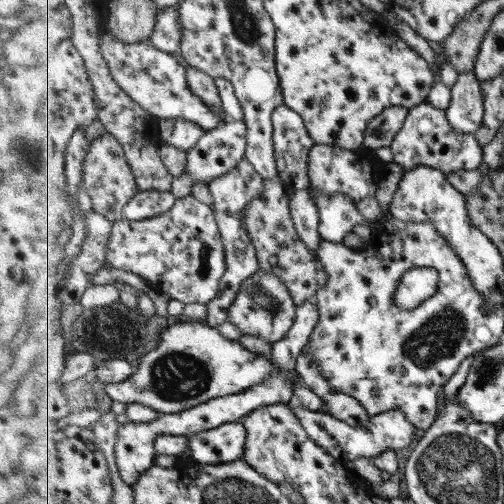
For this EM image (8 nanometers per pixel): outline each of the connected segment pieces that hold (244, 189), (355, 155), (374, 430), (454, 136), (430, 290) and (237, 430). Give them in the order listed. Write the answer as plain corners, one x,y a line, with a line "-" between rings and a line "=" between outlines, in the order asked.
245,156
233,171
224,174
221,178
215,178
213,182
209,183
211,194
214,196
212,209
224,240
228,269
220,284
220,294
208,304
208,313
204,321
207,325
218,327
228,321
229,309
232,307
233,301
236,300
237,293
241,290
245,280
261,269
254,240
244,223
244,210
248,208
249,203
253,202
253,199
262,194
265,187
264,180
261,173
256,171
252,161
=
326,144
315,145
310,153
309,174
311,189
320,193
334,195
345,193
357,202
362,198
375,197
378,184
386,177
386,164
374,151
363,146
357,151
=
295,401
291,402
291,406
294,408
295,416
299,418
301,426
305,428
305,432
314,441
317,441
317,444
320,444
327,452
332,453
337,460
344,464
363,457
373,460
373,458
388,450
407,448
415,440
415,424
407,419
405,412
399,409
377,414
377,416
371,417
363,425
353,427
349,426
347,422
333,417
325,410
309,410
309,408
303,407
=
423,103
410,109
402,131
392,142
393,159
405,170
420,166
439,168
444,173
455,170
473,170
482,165
483,150
474,133
456,132
449,122
446,110
=
435,267
411,268
401,276
395,292
395,304
406,310
414,309
437,291
439,281
440,272
=
229,422
188,439
191,457
199,463
221,464
245,458
247,430
242,422

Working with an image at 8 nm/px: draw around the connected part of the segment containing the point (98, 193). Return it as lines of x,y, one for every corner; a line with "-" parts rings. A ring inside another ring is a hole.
101,127
91,132
90,149
84,162
83,186
93,201
93,208
109,220
124,219
124,208
128,202
140,191
134,172
129,164
124,146
109,131

